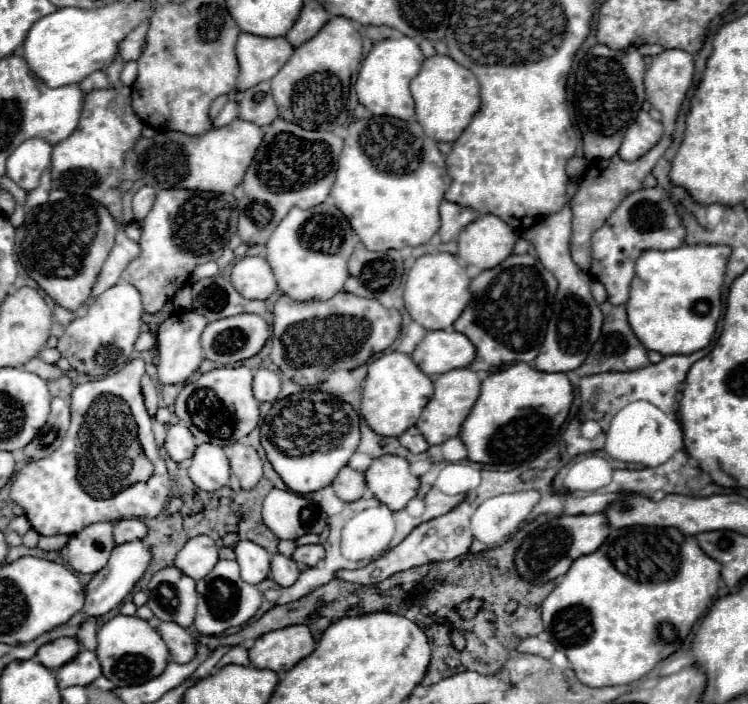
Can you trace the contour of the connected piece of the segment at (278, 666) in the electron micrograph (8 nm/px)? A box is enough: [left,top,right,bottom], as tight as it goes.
[248,626,314,672]

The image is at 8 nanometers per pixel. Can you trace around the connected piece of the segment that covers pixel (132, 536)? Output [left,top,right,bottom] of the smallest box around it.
[114,518,148,544]

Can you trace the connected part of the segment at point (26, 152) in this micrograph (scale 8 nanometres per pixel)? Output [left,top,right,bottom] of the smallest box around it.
[6,138,52,192]

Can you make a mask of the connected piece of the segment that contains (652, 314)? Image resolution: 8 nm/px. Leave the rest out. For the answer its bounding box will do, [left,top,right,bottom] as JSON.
[628,244,732,354]

